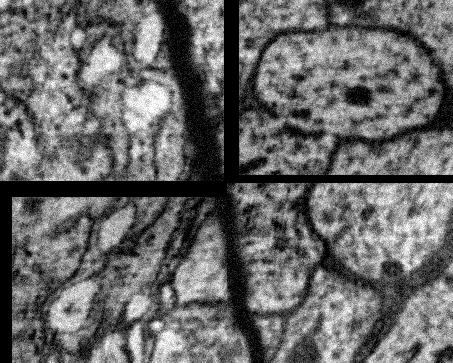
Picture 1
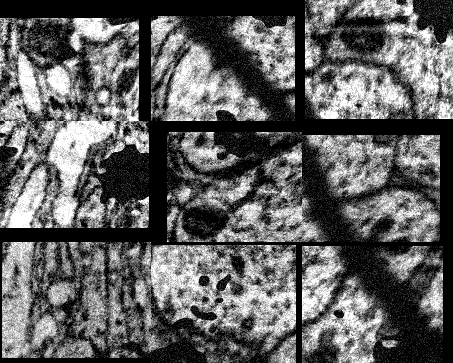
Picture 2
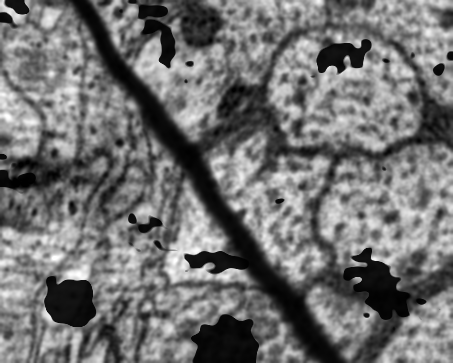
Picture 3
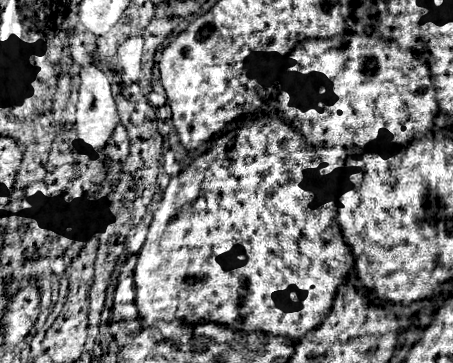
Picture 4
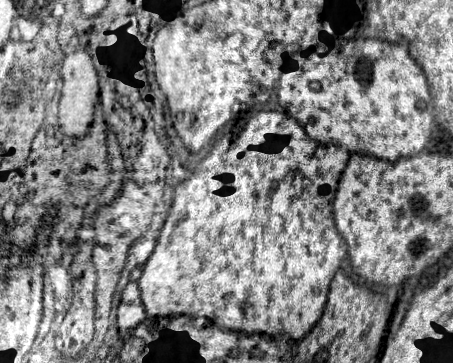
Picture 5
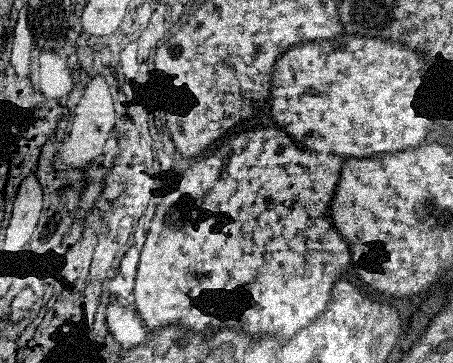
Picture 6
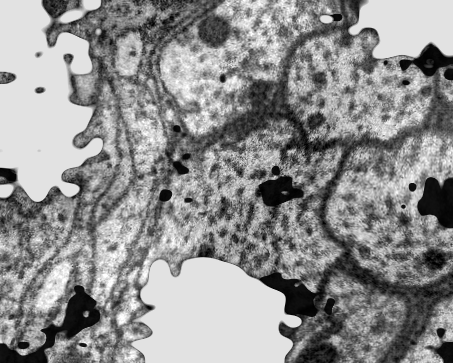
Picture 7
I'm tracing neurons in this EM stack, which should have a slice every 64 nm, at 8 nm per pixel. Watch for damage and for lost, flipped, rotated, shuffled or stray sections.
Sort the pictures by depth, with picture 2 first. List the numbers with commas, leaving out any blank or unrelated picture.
2, 6, 4, 5, 7, 3, 1

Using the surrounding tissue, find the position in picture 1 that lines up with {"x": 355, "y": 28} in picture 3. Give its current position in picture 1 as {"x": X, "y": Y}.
{"x": 366, "y": 31}

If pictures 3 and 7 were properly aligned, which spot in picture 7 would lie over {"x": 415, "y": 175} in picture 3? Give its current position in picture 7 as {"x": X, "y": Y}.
{"x": 418, "y": 164}

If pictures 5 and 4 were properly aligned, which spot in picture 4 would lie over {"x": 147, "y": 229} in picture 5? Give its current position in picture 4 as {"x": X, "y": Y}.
{"x": 139, "y": 221}

